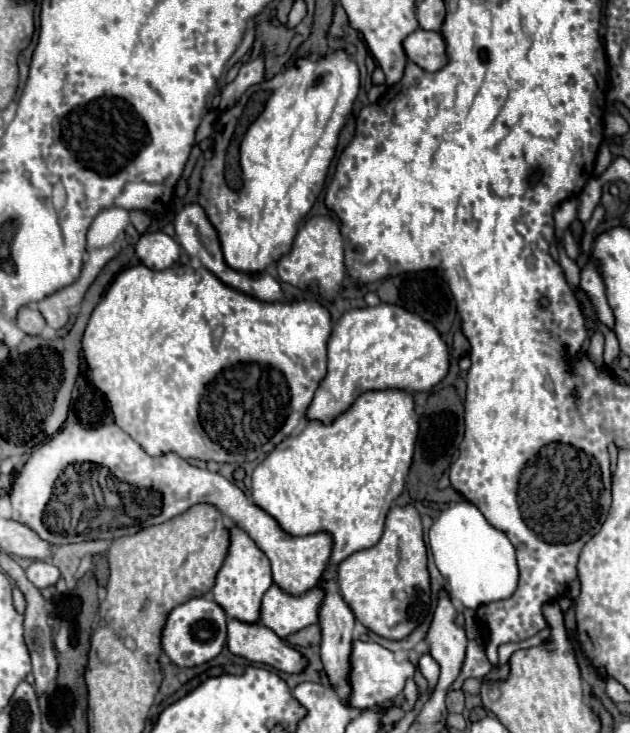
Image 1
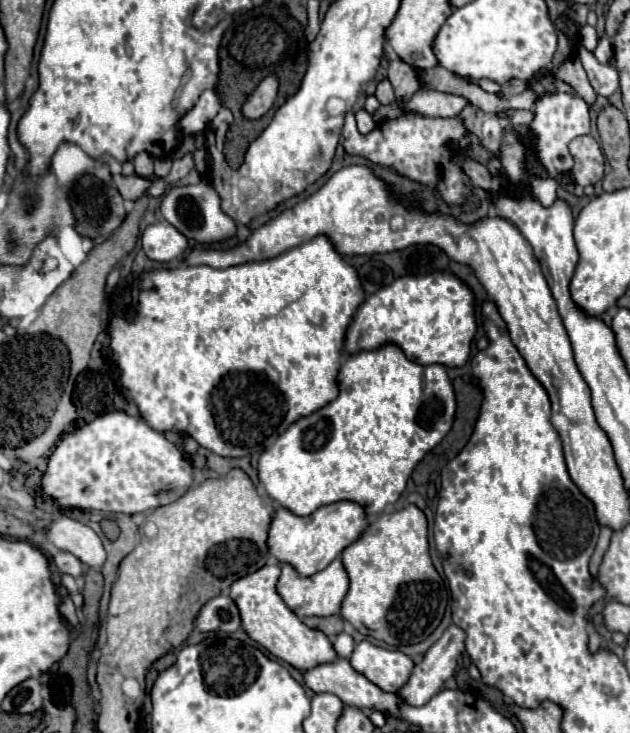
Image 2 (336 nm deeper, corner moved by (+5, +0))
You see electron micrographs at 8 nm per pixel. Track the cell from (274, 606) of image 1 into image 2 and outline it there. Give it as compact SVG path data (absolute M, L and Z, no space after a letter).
M334 559L326 569L314 573L312 577L300 577L298 571L284 563L282 565L282 575L278 581L278 593L284 599L284 603L298 615L298 617L308 617L308 615L334 615L340 613L342 599L348 593L348 573L342 565L340 559Z

